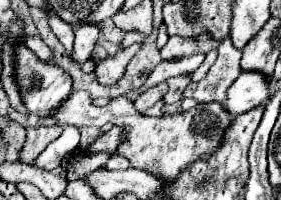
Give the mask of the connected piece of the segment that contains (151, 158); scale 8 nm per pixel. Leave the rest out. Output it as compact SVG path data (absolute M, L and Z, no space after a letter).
M73 91L69 103L61 107L61 115L55 115L55 119L63 125L97 125L111 121L113 125L121 127L121 143L117 147L117 153L127 157L131 161L131 167L143 169L151 175L157 175L163 181L173 183L181 171L185 171L191 163L205 159L213 155L221 141L225 131L231 125L231 113L221 103L197 103L193 109L175 113L175 115L161 115L161 117L147 117L135 109L135 105L123 97L113 99L107 107L99 107L93 103L91 95L87 91Z

